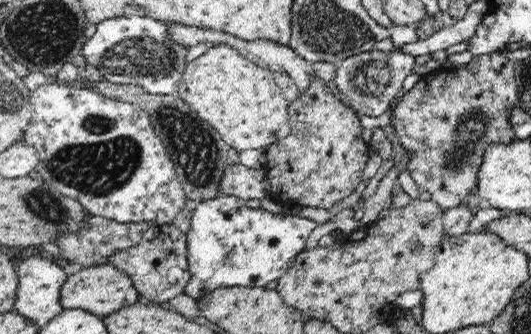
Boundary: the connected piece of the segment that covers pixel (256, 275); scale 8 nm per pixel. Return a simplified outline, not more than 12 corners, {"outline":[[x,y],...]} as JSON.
{"outline":[[197,203],[186,231],[195,301],[222,287],[265,288],[319,224]]}

